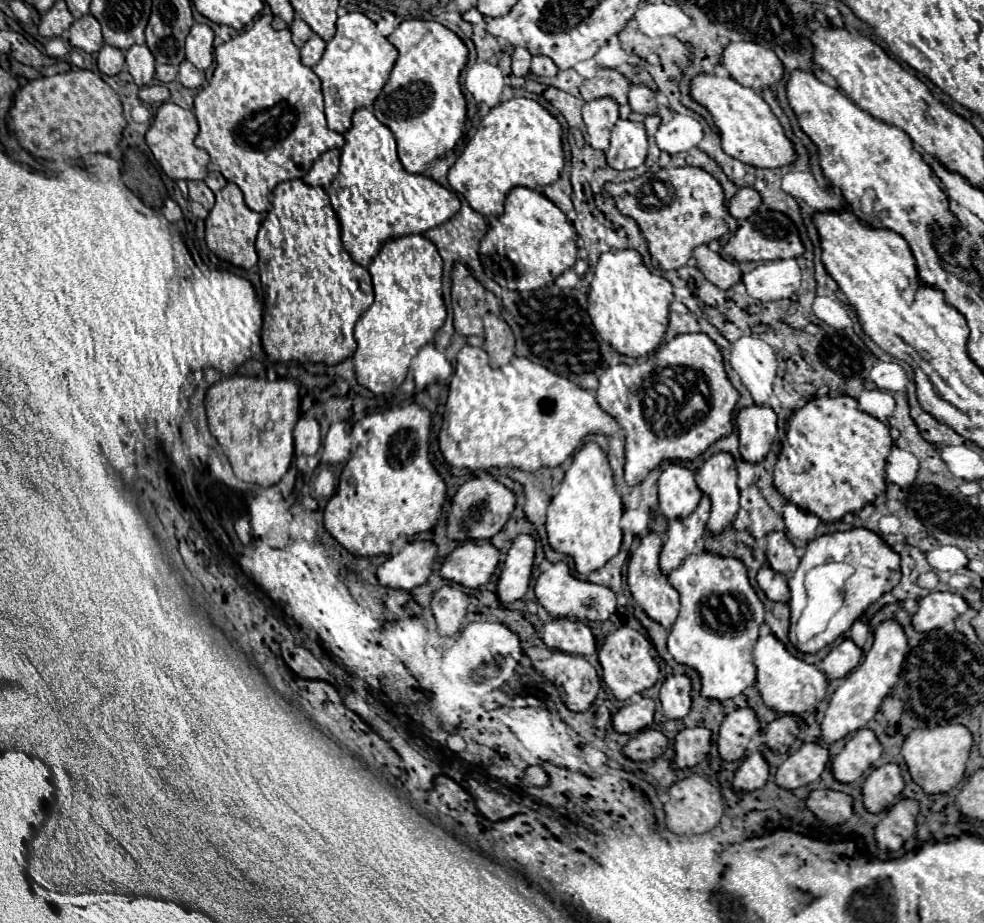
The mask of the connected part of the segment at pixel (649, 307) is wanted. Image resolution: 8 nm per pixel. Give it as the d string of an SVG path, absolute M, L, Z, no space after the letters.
M626 249L600 255L588 291L588 315L598 335L620 355L644 357L660 345L668 327L672 301L674 287L664 277L652 275L638 251Z

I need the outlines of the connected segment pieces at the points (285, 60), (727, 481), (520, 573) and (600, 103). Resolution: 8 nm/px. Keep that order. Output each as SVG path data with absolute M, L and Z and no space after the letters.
M262 15L252 27L248 27L246 31L242 31L240 35L232 37L230 41L222 43L220 47L216 47L214 51L214 57L216 57L216 69L214 69L214 75L208 83L206 89L202 89L196 97L194 97L194 113L196 119L198 119L198 125L200 125L200 131L194 140L196 147L202 147L208 151L210 155L210 161L214 165L218 165L220 173L230 181L230 183L236 183L242 193L244 193L244 201L246 205L252 209L252 211L258 211L258 213L266 213L270 209L270 195L274 191L274 187L282 181L288 181L288 179L300 179L308 173L308 169L312 167L312 163L324 153L324 151L330 151L330 149L342 149L344 145L344 137L336 131L330 131L326 127L326 117L324 117L324 101L322 101L322 91L320 91L320 79L316 77L316 73L302 65L300 63L300 49L292 43L290 39L290 29L282 29L282 31L276 31L272 29L272 15Z
M730 453L712 455L698 471L696 483L710 497L712 511L706 523L708 531L716 537L720 535L738 513L738 473L734 457Z
M518 535L512 541L512 547L502 565L498 579L498 599L502 603L512 603L524 597L534 563L534 539L530 535Z
M594 99L584 103L582 109L586 131L590 135L590 145L594 149L608 149L610 131L618 121L618 103L614 99Z

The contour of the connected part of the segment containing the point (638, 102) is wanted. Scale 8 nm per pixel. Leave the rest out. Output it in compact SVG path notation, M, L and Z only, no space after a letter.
M632 85L628 93L628 103L634 113L642 113L642 115L656 115L658 109L656 95L646 85Z

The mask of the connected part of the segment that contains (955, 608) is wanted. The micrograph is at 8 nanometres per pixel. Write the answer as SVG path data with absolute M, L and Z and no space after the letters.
M930 593L918 601L918 613L912 617L912 627L916 631L940 629L966 613L966 609L968 603L956 593Z

